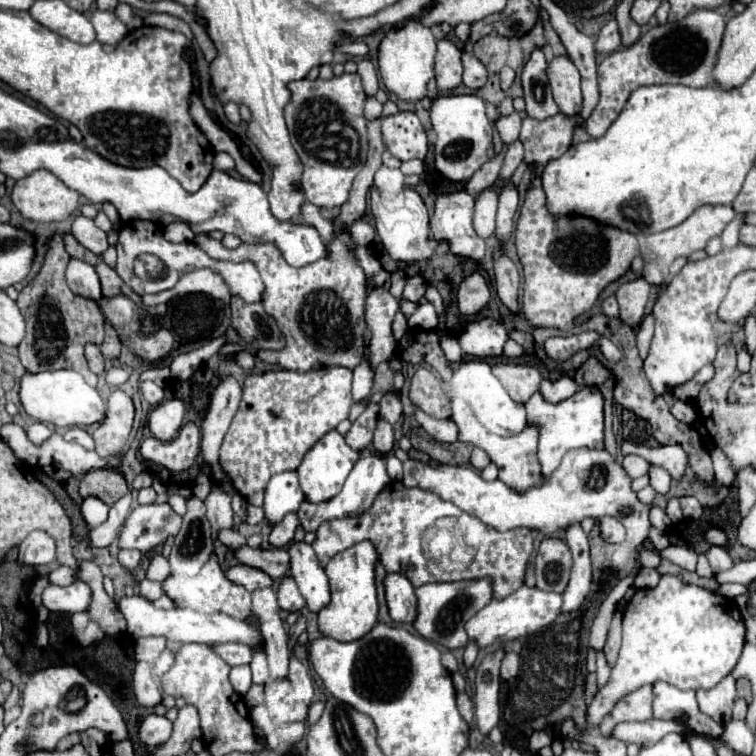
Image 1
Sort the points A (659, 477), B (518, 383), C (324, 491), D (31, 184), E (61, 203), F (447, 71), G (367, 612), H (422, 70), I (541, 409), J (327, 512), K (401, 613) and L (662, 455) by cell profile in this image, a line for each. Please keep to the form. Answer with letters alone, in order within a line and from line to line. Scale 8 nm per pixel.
A
B
C
D E
F
G
H
I
J
K
L

